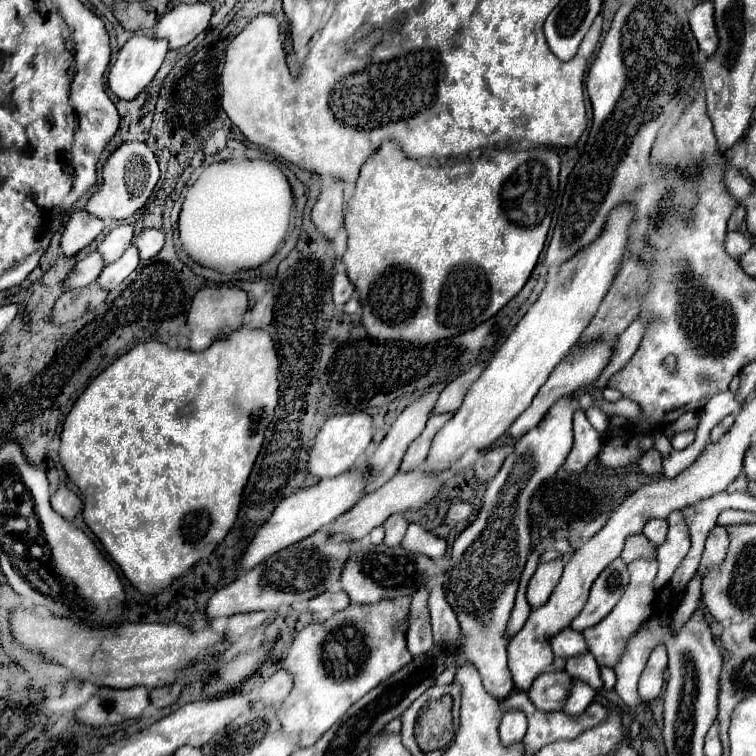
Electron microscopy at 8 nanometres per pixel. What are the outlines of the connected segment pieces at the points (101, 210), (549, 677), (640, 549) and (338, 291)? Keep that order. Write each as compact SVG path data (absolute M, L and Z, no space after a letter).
M127 142L127 144L119 146L107 158L107 162L103 166L103 186L89 198L85 210L101 220L105 220L105 218L113 218L113 220L131 218L137 210L141 210L145 206L157 180L159 180L159 166L157 166L153 152L147 148L147 144Z
M565 670L543 672L533 680L527 694L529 694L529 700L535 704L535 708L543 712L553 712L563 708L569 692L569 684L571 684L571 678Z
M641 534L641 536L631 536L625 540L625 548L621 552L621 558L625 564L637 560L637 558L651 558L655 556L655 548L651 542Z
M343 270L337 272L337 276L333 278L333 302L339 310L347 304L347 300L351 298L353 292L355 292L355 286L351 284L349 276Z

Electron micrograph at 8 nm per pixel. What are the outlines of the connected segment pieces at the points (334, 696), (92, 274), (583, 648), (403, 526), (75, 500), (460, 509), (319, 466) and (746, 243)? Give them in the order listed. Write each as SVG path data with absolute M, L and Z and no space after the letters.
M409 598L369 606L351 604L329 620L309 624L297 634L283 664L293 674L295 686L277 716L287 734L299 732L301 748L313 746L351 704L411 662L413 656L405 648L405 622L401 622L409 612L409 604Z
M93 252L89 254L87 258L79 260L75 264L75 268L69 272L69 278L67 278L67 288L83 288L91 282L95 282L101 274L101 268L103 268L103 258L99 256L99 252Z
M565 628L563 632L559 632L559 636L553 636L551 648L555 656L563 656L563 658L571 658L581 652L587 652L587 644L583 636L571 628Z
M403 514L389 516L387 522L385 522L385 540L383 540L383 544L387 544L389 548L401 546L401 540L403 540L405 532L407 532L407 522L405 522Z
M61 482L59 488L51 496L51 506L55 512L59 512L63 518L73 520L75 514L81 510L81 498L65 484Z
M455 504L449 508L449 514L447 514L447 522L471 522L475 514L475 508L473 504Z
M353 412L353 414L339 414L339 416L331 416L321 432L315 436L315 446L309 452L309 460L307 460L307 470L317 476L317 478L335 478L347 470L351 470L353 466L359 464L359 460L363 458L367 446L373 440L373 418L365 412Z
M727 232L723 246L725 246L725 252L737 260L751 248L751 244L753 244L753 240L749 236L743 236L741 232Z

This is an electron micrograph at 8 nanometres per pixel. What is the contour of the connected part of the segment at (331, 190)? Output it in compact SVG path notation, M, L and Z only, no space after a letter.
M333 178L313 206L313 222L329 240L335 238L335 232L343 222L343 188L345 182Z

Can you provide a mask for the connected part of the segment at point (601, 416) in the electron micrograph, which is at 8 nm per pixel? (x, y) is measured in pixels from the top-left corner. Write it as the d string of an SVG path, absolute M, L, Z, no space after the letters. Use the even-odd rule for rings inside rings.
M595 404L595 406L589 406L587 410L585 410L585 414L587 414L587 420L591 422L591 426L597 430L597 432L605 432L607 430L607 424L609 424L609 418L607 418L607 414Z

